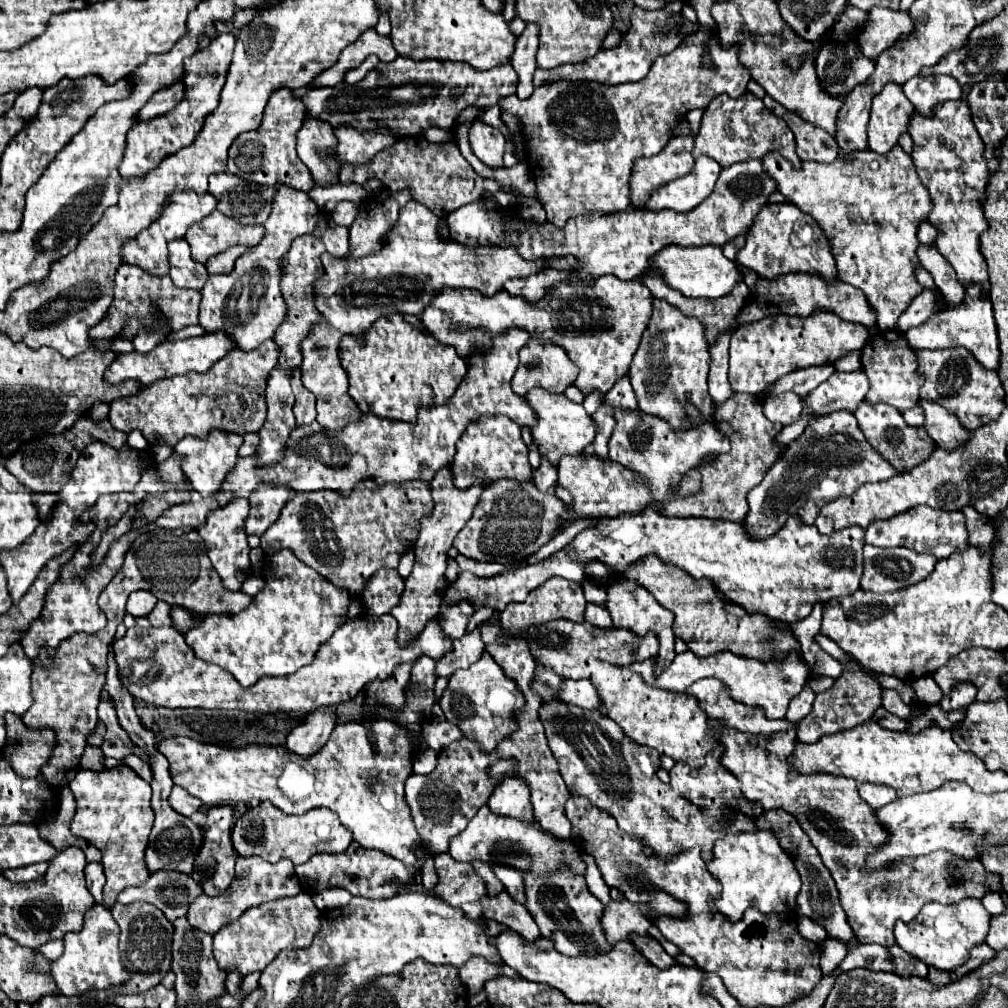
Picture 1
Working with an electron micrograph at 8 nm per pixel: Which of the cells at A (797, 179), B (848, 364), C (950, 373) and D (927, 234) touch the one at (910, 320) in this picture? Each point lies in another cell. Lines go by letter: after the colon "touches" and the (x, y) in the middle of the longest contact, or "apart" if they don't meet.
A: touches (905, 308)
B: apart
C: apart
D: apart

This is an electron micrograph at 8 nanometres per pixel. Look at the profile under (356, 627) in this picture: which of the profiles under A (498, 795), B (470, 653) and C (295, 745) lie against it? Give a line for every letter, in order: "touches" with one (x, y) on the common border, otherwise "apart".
A: apart
B: touches (447, 652)
C: touches (319, 708)

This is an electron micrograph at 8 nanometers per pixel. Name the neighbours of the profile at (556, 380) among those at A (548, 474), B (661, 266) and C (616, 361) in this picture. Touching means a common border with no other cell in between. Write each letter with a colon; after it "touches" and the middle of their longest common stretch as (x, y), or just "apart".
A: apart
B: apart
C: touches (565, 353)

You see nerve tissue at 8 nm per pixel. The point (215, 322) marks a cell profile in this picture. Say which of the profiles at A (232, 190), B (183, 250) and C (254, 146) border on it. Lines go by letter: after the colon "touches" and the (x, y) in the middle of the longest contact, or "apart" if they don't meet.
A: touches (272, 204)
B: touches (205, 282)
C: touches (293, 187)

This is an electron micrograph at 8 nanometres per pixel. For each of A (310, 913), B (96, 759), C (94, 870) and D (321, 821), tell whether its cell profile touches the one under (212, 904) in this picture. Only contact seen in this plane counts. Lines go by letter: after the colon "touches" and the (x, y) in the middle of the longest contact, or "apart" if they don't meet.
A: touches (252, 907)
B: apart
C: apart
D: touches (266, 859)

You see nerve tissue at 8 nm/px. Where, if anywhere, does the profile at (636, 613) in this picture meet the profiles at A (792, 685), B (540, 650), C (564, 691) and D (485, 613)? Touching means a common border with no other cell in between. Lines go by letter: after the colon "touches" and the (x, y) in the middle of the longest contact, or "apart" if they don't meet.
A: touches (665, 668)
B: touches (641, 637)
C: apart
D: apart

